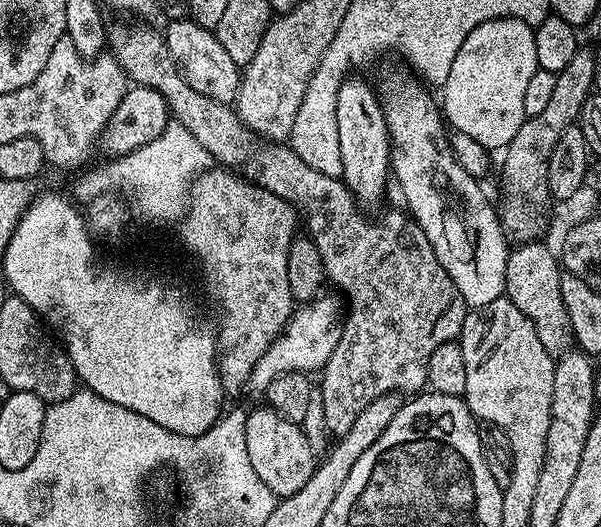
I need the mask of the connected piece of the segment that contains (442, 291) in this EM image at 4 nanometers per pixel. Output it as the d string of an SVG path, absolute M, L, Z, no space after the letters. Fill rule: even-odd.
M143 21L135 22L139 23L119 23L109 31L110 54L115 56L128 80L141 87L157 89L157 93L161 93L161 97L167 102L167 110L173 119L197 137L216 164L242 173L250 182L281 197L302 214L304 211L307 214L307 227L311 230L308 231L309 238L315 242L321 253L321 261L327 269L327 279L347 293L349 312L342 326L343 332L337 341L337 349L333 349L321 372L323 423L328 427L326 430L332 436L342 437L349 433L365 407L383 395L404 393L403 391L422 392L427 387L427 366L433 349L437 349L437 345L458 340L469 308L461 293L457 293L457 285L453 285L449 273L445 273L445 269L437 261L437 253L433 253L433 245L429 245L429 237L425 237L421 225L402 210L389 212L380 223L370 223L359 212L360 204L342 179L317 173L317 169L305 165L305 161L301 161L301 157L297 157L295 150L286 142L264 139L258 132L251 131L239 120L238 110L234 106L213 101L213 97L205 97L205 93L197 93L197 89L190 87L177 69L167 48L164 32L146 27Z

